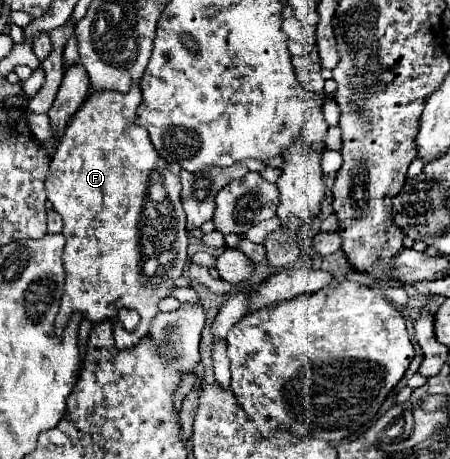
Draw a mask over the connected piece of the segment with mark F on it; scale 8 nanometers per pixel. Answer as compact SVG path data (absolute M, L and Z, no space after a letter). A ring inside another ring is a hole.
M134 86L128 94L120 94L120 92L92 92L88 96L88 100L80 106L80 110L70 118L66 130L60 134L58 144L56 144L56 154L54 160L50 162L50 172L46 176L46 192L48 192L48 200L52 202L54 210L62 216L64 220L64 238L66 238L66 246L64 246L64 256L62 256L62 264L64 264L64 292L60 300L60 309L56 314L56 334L60 336L62 330L66 328L66 324L70 322L72 314L82 314L84 320L88 320L90 324L100 324L104 320L112 322L112 330L114 330L114 346L118 350L126 350L126 348L134 348L134 344L138 344L138 340L142 340L142 336L146 336L146 332L150 330L150 320L160 312L158 302L162 298L170 296L170 290L174 288L174 280L182 276L182 270L186 266L186 246L188 246L188 234L186 234L186 214L182 210L180 204L180 166L174 162L166 162L162 160L162 156L158 156L158 152L152 148L152 142L148 138L148 132L138 128L134 124L136 120L136 108L142 100L140 88ZM122 308L132 308L140 314L140 324L134 332L128 332L122 328L122 324L118 322L118 310Z

